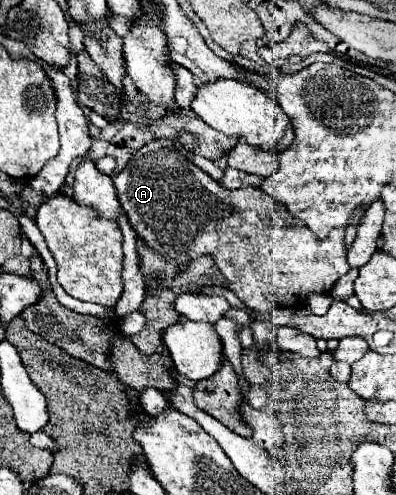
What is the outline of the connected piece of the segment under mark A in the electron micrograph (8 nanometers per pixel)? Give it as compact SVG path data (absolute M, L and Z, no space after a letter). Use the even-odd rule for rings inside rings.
M152 139L150 143L140 147L128 167L114 177L114 185L118 189L122 211L128 217L138 239L144 241L144 245L148 245L164 261L172 263L178 271L184 271L194 259L200 259L204 255L210 255L214 259L214 265L222 273L226 287L234 291L236 297L246 305L246 309L232 307L224 313L224 317L240 325L236 335L242 343L242 349L250 349L256 343L252 327L248 327L256 321L256 313L264 315L276 305L304 307L310 293L328 295L334 283L350 269L344 251L342 227L334 227L326 239L318 239L300 219L294 219L294 215L290 215L284 205L272 201L268 193L256 187L224 189L194 163L186 161L186 157L182 157L182 153L174 149L168 139Z

